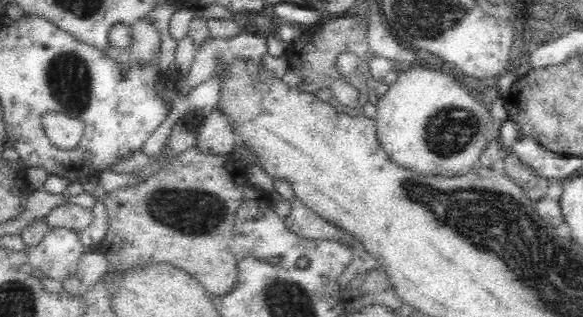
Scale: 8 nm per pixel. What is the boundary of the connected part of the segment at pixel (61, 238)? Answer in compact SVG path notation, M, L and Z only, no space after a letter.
M55 227L47 232L43 240L40 240L35 246L25 248L26 268L30 269L38 278L43 276L61 283L69 276L79 279L78 264L80 258L89 250L89 247L80 243L77 231Z

